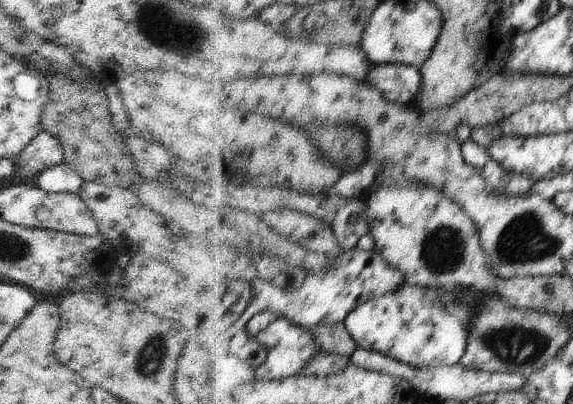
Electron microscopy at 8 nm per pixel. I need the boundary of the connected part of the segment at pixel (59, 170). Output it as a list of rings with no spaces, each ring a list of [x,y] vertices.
[[[63,162],[45,169],[37,178],[36,184],[48,193],[77,193],[83,179],[69,164]]]

